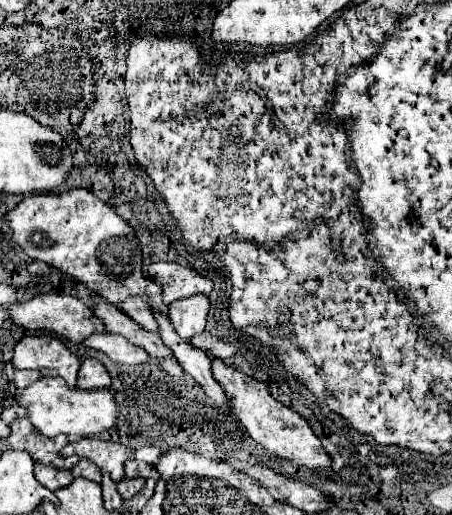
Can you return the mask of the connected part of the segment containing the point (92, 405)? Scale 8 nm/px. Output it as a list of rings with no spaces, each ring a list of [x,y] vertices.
[[[42,377],[18,393],[18,401],[28,407],[28,419],[44,437],[56,437],[60,433],[90,437],[108,431],[118,421],[118,403],[112,389],[70,389],[62,377]]]

